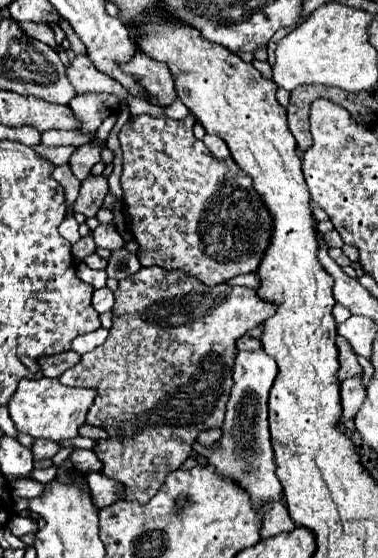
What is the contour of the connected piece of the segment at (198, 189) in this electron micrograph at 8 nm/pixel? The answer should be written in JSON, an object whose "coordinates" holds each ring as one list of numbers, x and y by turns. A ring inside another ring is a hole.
{"coordinates":[[147,114,133,116,119,132,123,150,121,188,131,216,131,232,139,246,137,258,141,266,181,270,207,286,217,286,239,274,257,270,269,246,273,218,265,210,261,196,253,192,251,178,239,170,233,158,219,160,211,156,207,146,193,136,193,124,193,114,183,120,169,120,167,116,153,118]]}

